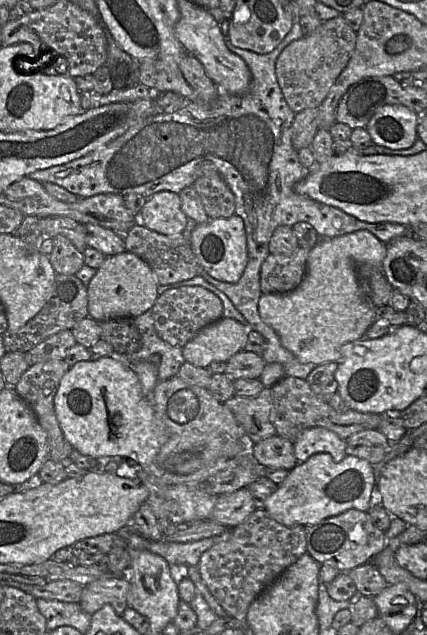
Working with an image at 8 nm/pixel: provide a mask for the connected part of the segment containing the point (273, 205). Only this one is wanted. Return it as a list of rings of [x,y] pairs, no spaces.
[[[294,21],[283,41],[267,54],[236,48],[227,40],[228,49],[241,57],[250,69],[251,84],[246,93],[231,95],[219,91],[213,102],[190,101],[176,112],[150,116],[102,148],[66,164],[36,171],[28,177],[42,184],[58,185],[80,198],[98,194],[116,194],[123,197],[135,193],[148,199],[162,191],[179,194],[183,189],[192,187],[204,173],[217,171],[235,197],[235,215],[244,221],[248,262],[236,284],[216,280],[200,265],[199,276],[226,294],[249,325],[263,336],[265,344],[260,356],[267,364],[279,363],[283,366],[286,376],[306,380],[316,365],[301,363],[294,354],[285,349],[277,333],[262,320],[258,310],[258,301],[262,295],[261,266],[271,254],[269,242],[275,229],[306,222],[322,239],[366,230],[388,245],[395,239],[409,235],[410,226],[360,221],[338,208],[295,191],[296,184],[310,170],[300,164],[298,152],[293,146],[292,126],[295,113],[287,104],[278,84],[275,66],[284,48],[303,36],[300,24]]]

